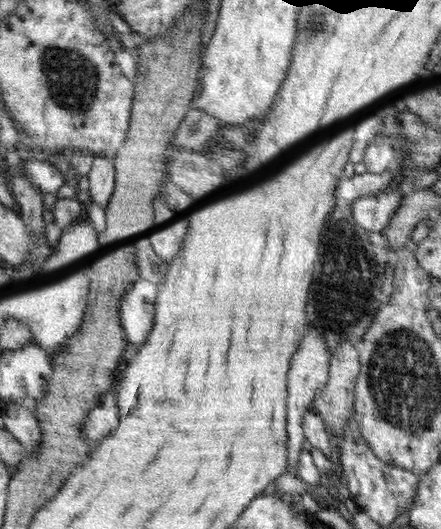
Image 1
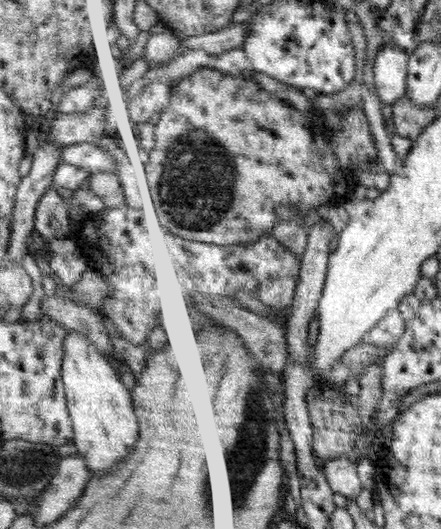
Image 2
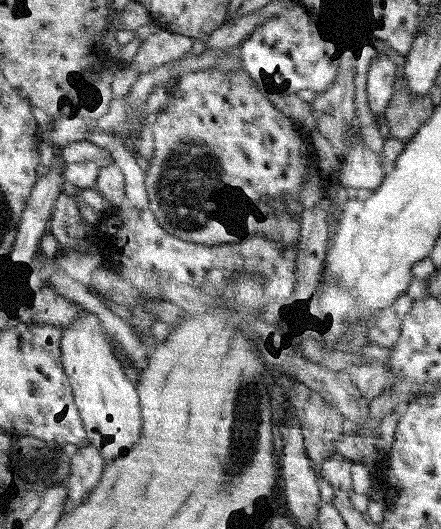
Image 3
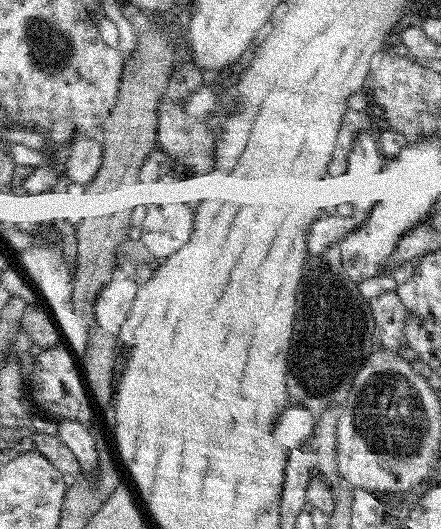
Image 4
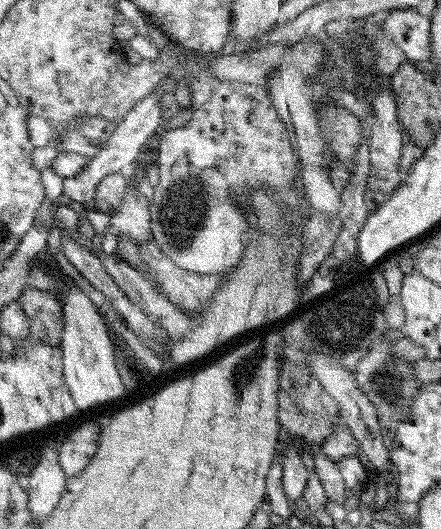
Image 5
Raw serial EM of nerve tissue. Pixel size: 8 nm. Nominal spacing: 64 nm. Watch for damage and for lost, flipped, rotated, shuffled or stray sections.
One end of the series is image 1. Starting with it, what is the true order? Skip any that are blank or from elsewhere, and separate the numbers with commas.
1, 4, 5, 3, 2

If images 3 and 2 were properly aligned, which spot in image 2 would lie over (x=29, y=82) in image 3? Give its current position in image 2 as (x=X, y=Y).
(x=19, y=84)

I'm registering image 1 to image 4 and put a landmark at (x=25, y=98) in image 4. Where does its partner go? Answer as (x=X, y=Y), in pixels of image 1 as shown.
(x=51, y=123)

